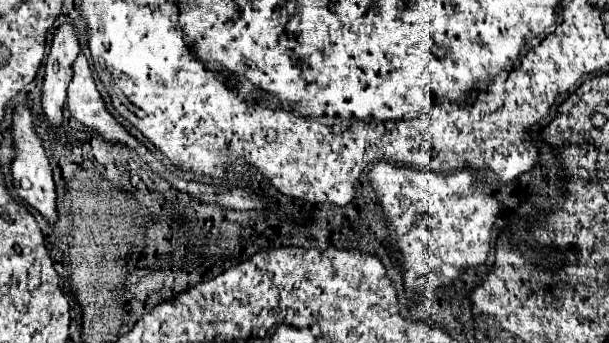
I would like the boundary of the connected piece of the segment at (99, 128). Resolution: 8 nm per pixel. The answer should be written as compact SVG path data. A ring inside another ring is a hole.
M80 53L78 59L76 59L76 63L74 63L74 79L72 79L70 87L68 87L68 101L66 101L66 107L68 107L68 111L70 111L70 115L72 115L74 119L78 119L84 127L88 127L90 131L94 131L94 133L96 133L100 139L104 139L106 143L122 143L122 145L134 149L142 159L144 159L144 157L150 157L150 159L154 157L152 151L148 151L140 141L136 141L136 139L106 111L104 101L102 101L102 97L100 97L100 93L98 93L98 89L96 89L94 79L92 79L92 71L90 71L90 65L88 65L84 53Z

